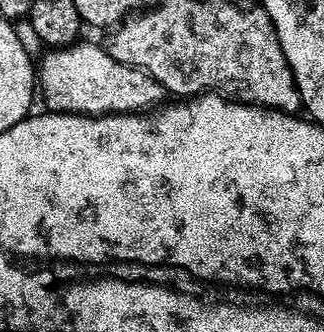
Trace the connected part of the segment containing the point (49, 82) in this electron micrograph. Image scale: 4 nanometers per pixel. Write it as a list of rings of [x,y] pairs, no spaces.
[[[78,41],[70,47],[55,47],[40,56],[35,71],[39,95],[45,98],[45,107],[72,115],[131,115],[148,111],[164,104],[167,92],[155,77],[140,67],[115,61],[101,44]]]

